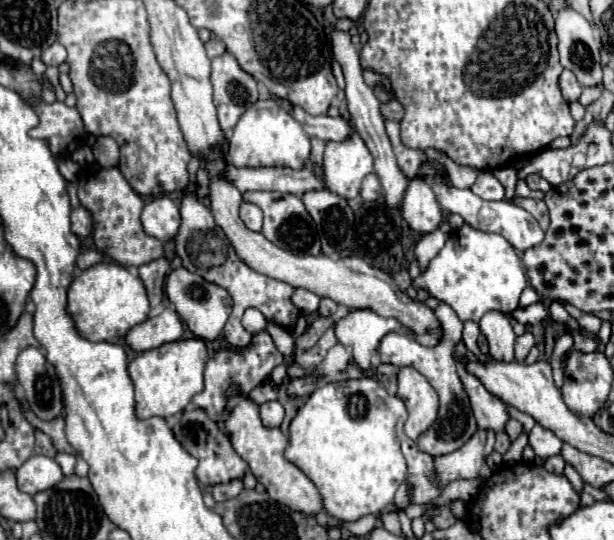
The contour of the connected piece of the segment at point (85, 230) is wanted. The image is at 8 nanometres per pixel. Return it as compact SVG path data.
M78 207L72 211L72 233L76 233L80 239L88 237L92 231L92 217L84 207Z

